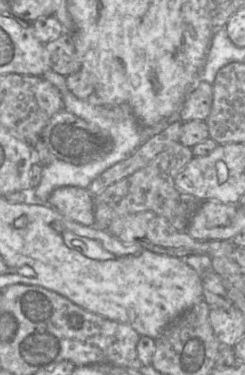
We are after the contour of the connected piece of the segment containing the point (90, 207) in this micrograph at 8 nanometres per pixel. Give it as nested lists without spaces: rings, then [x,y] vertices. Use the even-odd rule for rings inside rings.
[[[64,186],[55,189],[48,198],[47,204],[66,219],[94,226],[94,196],[87,188]]]

